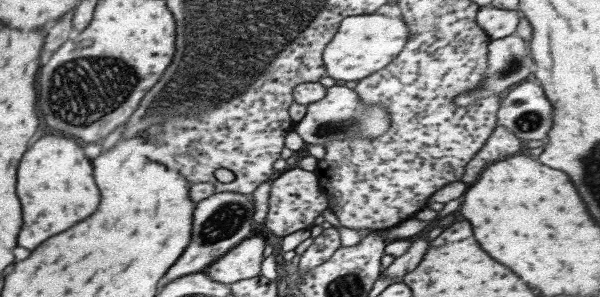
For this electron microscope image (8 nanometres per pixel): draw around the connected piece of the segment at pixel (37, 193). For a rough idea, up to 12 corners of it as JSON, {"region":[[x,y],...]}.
{"region":[[40,137],[16,173],[18,247],[96,211],[78,141]]}

